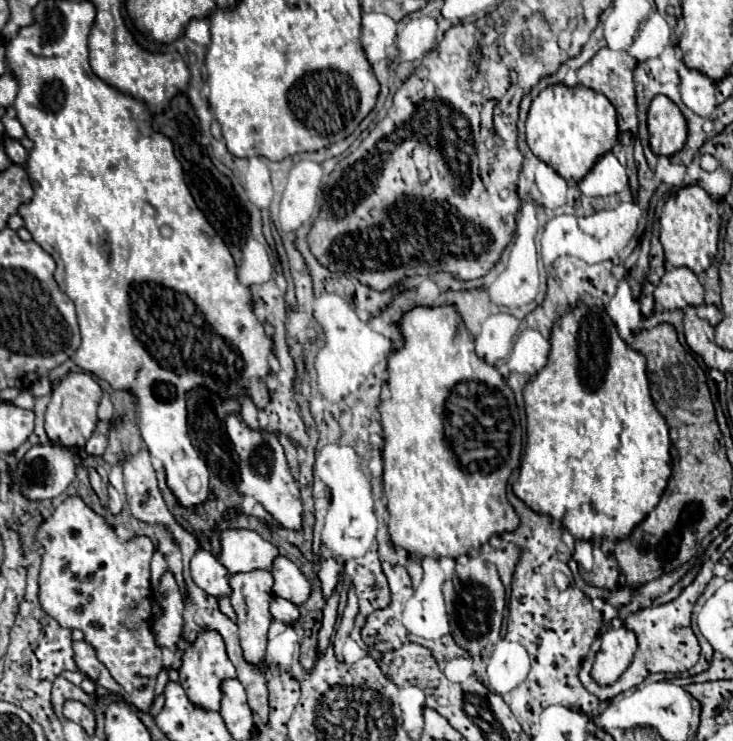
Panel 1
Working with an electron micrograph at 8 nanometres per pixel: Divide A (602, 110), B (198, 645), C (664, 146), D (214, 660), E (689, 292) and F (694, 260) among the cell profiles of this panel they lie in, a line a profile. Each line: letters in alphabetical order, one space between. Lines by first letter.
A
B D
C
E
F

